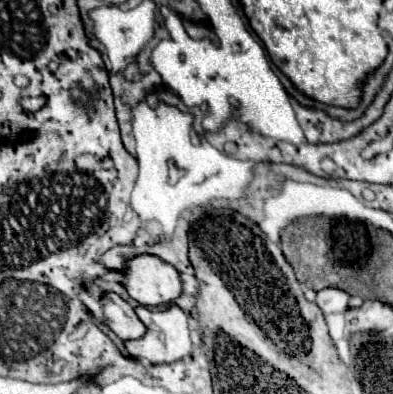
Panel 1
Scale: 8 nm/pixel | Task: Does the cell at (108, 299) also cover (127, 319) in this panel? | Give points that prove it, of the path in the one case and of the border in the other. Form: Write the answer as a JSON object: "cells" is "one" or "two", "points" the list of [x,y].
{"cells":"one","points":[[113,308],[126,320]]}

